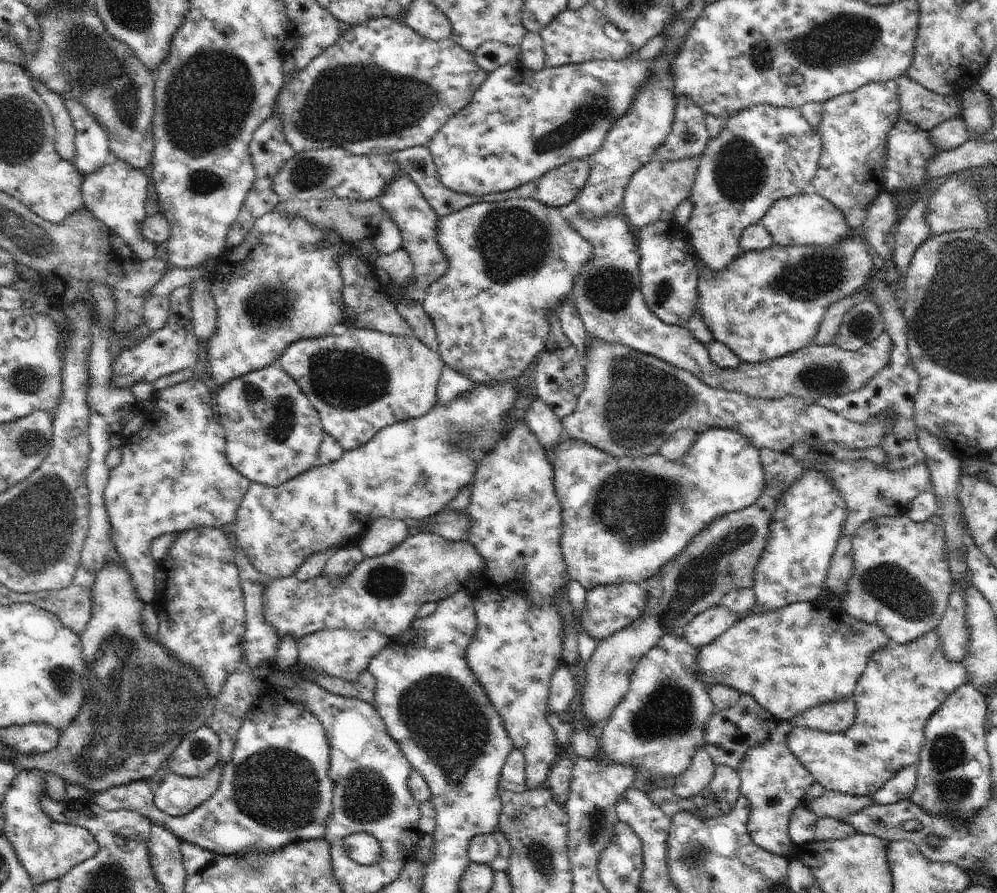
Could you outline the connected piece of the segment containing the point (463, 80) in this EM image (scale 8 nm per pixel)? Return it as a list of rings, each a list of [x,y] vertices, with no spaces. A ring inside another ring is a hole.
[[[380,17],[372,19],[363,25],[344,28],[337,42],[328,47],[322,54],[311,60],[301,71],[298,71],[291,81],[281,88],[278,93],[275,112],[281,117],[283,133],[289,144],[297,153],[308,149],[325,149],[331,146],[342,147],[355,155],[389,155],[410,147],[426,145],[434,138],[434,135],[444,126],[448,119],[462,110],[472,99],[478,87],[488,78],[488,73],[482,70],[475,61],[475,56],[458,46],[452,39],[433,41],[420,36],[408,25],[399,23],[396,19]]]

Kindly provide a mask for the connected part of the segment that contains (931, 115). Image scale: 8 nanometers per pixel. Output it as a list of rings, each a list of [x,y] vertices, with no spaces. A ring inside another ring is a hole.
[[[900,76],[899,114],[925,131],[931,131],[936,125],[960,116],[963,100],[960,95],[941,95],[911,78]]]

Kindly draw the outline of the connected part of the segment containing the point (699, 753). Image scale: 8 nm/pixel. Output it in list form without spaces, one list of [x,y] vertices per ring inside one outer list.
[[[704,748],[696,750],[692,756],[692,766],[673,782],[673,793],[686,799],[702,792],[714,779],[717,766]]]

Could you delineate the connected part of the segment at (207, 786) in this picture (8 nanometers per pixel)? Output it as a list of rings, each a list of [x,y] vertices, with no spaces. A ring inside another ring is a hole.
[[[220,762],[204,777],[183,777],[168,772],[155,792],[155,805],[173,817],[183,817],[212,798],[219,789],[224,765]]]

